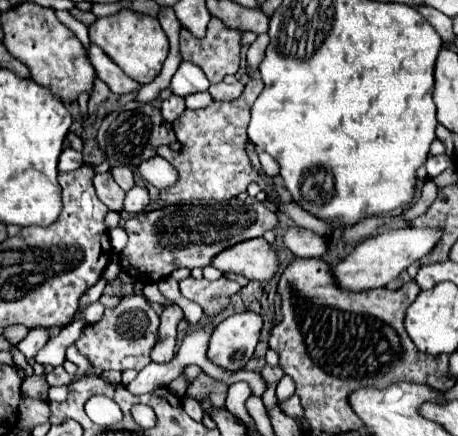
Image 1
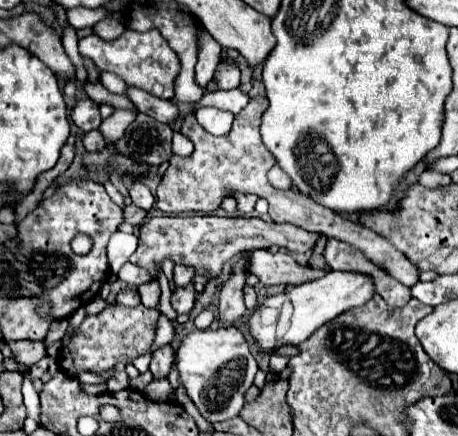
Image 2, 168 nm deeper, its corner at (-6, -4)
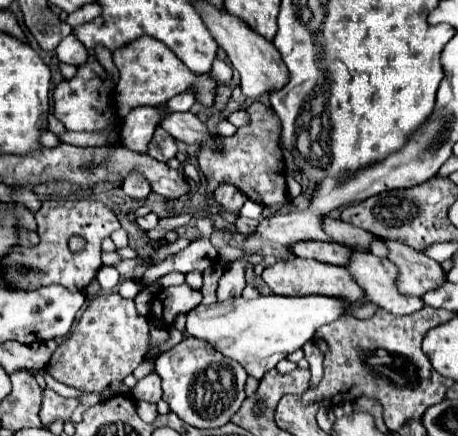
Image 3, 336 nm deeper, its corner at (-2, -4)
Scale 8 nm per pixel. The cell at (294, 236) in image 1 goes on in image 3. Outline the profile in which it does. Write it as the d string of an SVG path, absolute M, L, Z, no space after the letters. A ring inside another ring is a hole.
M353 252L347 266L351 276L363 286L367 298L395 316L419 312L425 304L421 298L411 298L397 288L397 268L387 258L377 258L365 252Z

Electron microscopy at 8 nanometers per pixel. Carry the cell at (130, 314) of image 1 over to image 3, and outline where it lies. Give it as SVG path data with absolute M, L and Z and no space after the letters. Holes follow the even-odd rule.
M117 292L97 294L85 308L71 336L57 346L47 366L47 374L57 382L81 392L103 392L113 380L129 376L145 358L149 346L149 320L139 316L135 302Z

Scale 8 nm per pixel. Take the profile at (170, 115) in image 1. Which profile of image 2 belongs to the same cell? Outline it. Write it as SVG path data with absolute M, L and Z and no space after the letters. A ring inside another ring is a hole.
M239 88L232 90L217 90L217 92L205 93L205 96L195 104L195 110L205 106L212 106L237 115L247 104L249 104L249 96L243 94Z

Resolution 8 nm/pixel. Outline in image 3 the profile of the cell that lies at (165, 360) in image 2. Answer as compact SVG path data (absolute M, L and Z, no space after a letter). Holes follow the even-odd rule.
M153 372L149 376L145 376L143 380L137 382L137 386L133 388L133 394L137 400L145 400L145 402L151 402L151 404L157 404L161 400L161 380L159 376Z

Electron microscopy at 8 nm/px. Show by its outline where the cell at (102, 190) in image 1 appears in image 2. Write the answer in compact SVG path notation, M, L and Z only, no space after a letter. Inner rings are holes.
M127 204L127 206L123 206L123 216L125 216L125 222L129 222L131 226L141 226L147 212L137 208L135 204Z

